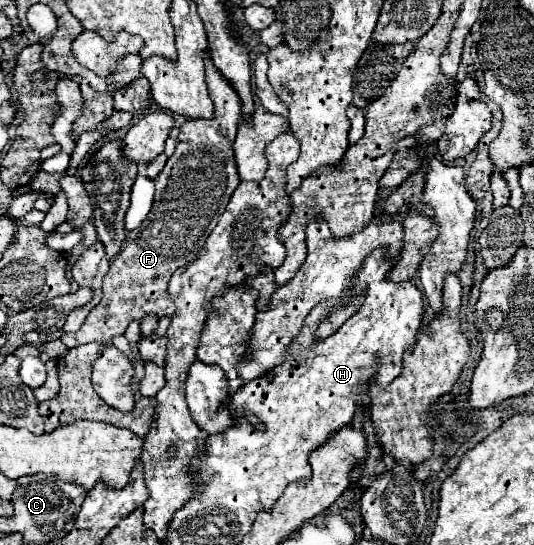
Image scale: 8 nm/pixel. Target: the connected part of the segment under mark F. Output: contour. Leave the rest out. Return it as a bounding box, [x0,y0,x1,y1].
[61,52,241,412]

